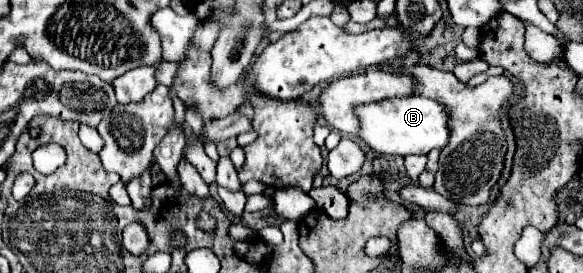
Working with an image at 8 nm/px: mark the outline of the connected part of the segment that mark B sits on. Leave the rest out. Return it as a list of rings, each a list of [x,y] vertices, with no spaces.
[[[396,97],[392,101],[380,101],[380,105],[364,105],[358,109],[358,117],[362,121],[362,139],[376,151],[376,153],[390,153],[390,155],[426,155],[432,149],[444,149],[450,139],[450,113],[448,107],[422,97]]]

